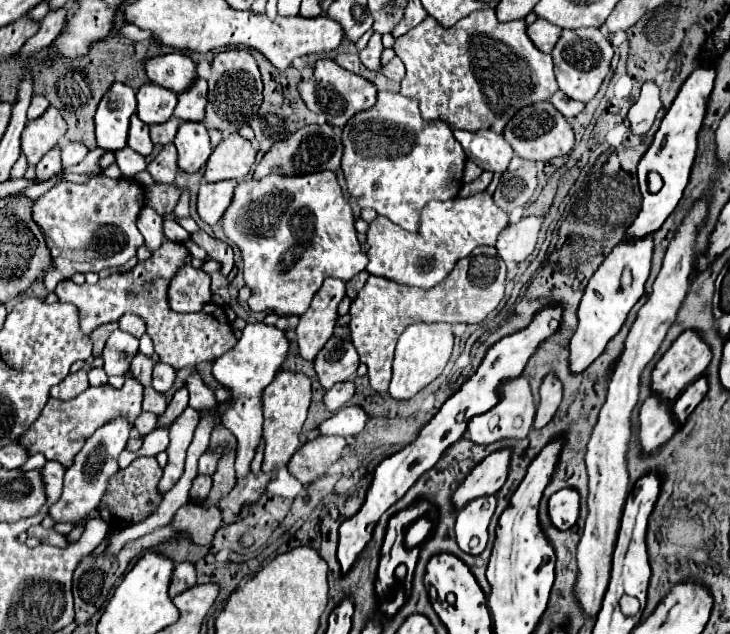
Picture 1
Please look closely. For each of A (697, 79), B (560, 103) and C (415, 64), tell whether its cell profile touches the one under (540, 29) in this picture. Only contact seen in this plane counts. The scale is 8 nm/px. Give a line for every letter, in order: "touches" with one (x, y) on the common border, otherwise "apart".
A: apart
B: apart
C: touches (534, 44)

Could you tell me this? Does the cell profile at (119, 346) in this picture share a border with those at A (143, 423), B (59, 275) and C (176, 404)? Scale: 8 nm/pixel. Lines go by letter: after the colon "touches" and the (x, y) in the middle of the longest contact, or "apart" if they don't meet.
A: apart
B: apart
C: apart

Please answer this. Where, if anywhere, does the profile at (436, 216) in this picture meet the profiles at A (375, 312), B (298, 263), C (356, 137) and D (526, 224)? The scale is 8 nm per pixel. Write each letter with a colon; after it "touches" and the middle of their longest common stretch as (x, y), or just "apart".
A: touches (438, 282)
B: touches (366, 261)
C: touches (420, 216)
D: touches (498, 235)

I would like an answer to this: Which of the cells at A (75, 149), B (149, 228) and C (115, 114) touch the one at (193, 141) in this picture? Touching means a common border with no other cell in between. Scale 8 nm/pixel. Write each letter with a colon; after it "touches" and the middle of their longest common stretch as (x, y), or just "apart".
A: apart
B: apart
C: apart

